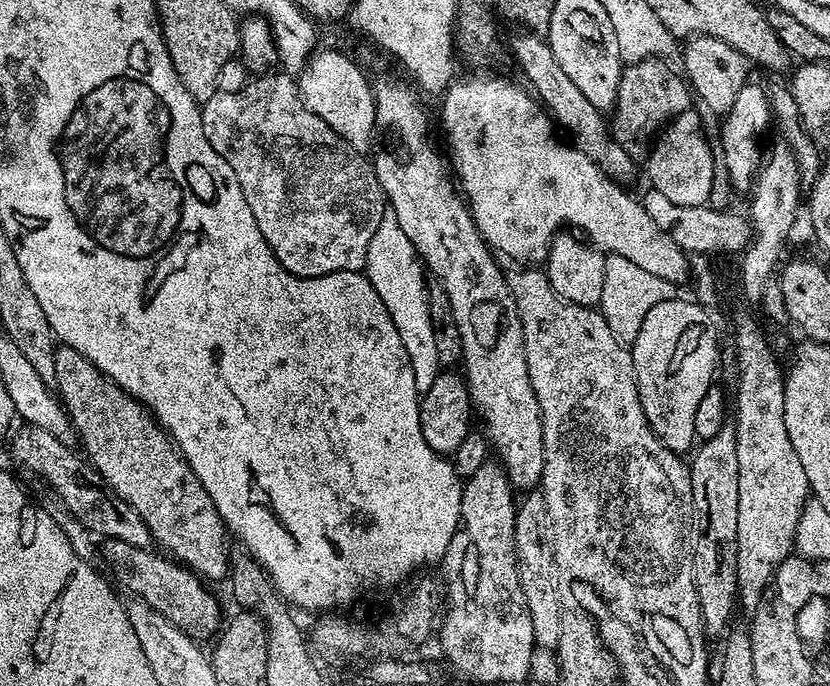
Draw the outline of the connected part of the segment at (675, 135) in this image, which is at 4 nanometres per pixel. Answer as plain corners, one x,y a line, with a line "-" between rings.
689,108
668,122
653,143
646,161
651,187
671,202
681,206
705,205
714,188
714,162
702,128
702,119
694,108

